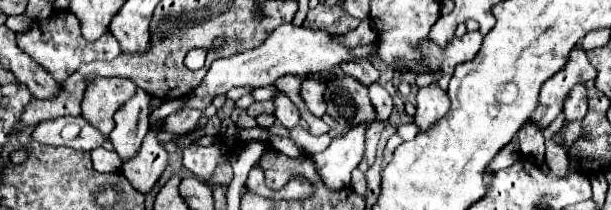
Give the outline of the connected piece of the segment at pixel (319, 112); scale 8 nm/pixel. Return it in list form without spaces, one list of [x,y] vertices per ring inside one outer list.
[[[332,71],[304,77],[300,95],[302,95],[302,99],[306,99],[306,105],[314,117],[322,117],[326,113],[326,99],[324,99],[326,83],[334,77],[336,77],[336,73],[332,73]]]

